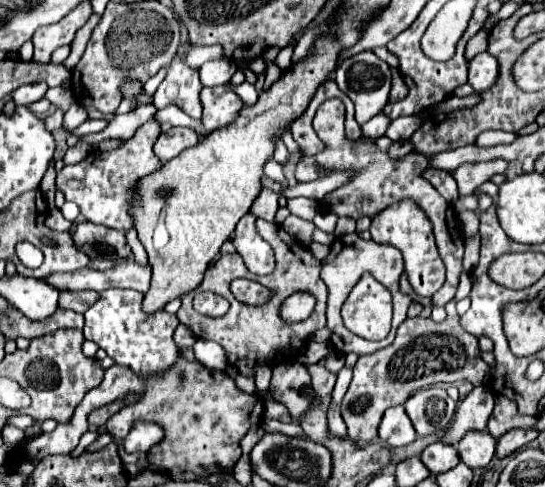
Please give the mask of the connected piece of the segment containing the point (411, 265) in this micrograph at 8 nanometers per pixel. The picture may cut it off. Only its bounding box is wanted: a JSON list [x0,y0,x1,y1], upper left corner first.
[371,202,445,298]

